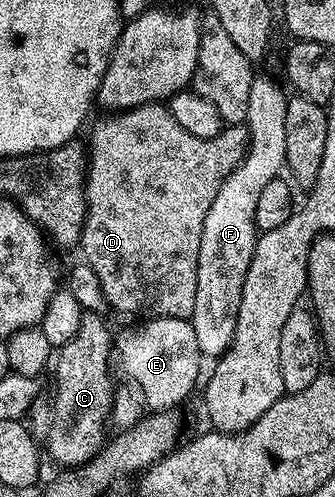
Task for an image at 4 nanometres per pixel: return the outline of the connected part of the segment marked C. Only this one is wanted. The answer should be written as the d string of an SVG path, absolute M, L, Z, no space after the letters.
M82 311L81 321L79 322L79 330L75 334L75 338L71 338L71 342L66 344L59 349L55 356L55 368L57 364L57 406L53 414L53 426L49 430L49 452L47 448L47 456L54 460L57 464L67 464L73 466L77 463L80 465L82 462L88 461L90 457L94 455L102 447L103 440L101 442L101 435L105 432L105 422L113 415L113 405L115 403L115 397L113 397L113 376L109 373L109 360L111 364L111 357L115 352L115 336L114 333L109 333L109 324L105 321L106 317L100 312L86 312Z

